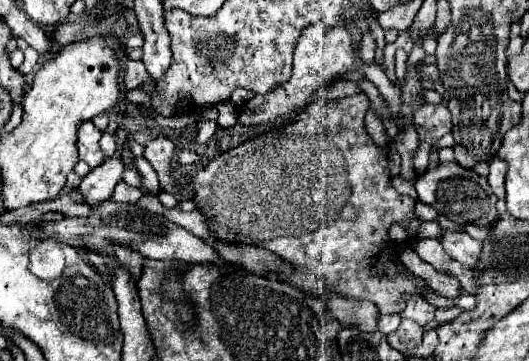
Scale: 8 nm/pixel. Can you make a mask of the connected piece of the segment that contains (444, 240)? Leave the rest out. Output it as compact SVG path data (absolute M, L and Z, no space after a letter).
M444 232L444 236L440 238L440 244L444 246L446 254L452 256L454 260L458 260L460 264L468 266L468 268L476 268L478 266L478 258L480 258L480 246L482 242L472 240L466 232Z

